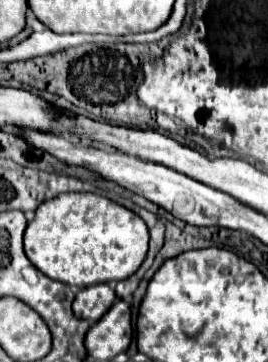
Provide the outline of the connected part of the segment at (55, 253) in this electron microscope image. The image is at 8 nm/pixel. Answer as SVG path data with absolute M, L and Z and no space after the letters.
M63 193L39 205L35 219L25 229L25 253L47 277L89 287L95 283L123 281L143 263L149 245L147 225L133 211L91 193Z

